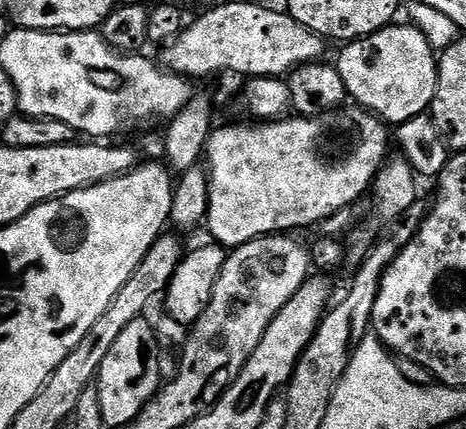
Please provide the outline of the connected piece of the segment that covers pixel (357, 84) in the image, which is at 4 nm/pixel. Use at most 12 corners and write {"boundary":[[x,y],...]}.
{"boundary":[[416,26],[346,43],[348,99],[387,124],[427,114],[437,50]]}

